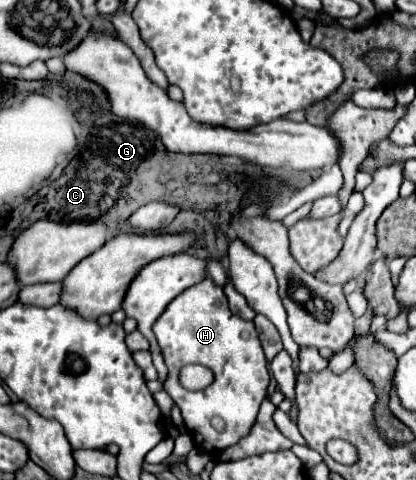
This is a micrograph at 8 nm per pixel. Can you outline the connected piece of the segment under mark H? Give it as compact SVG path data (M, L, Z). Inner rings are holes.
M204 276L204 280L186 288L184 292L180 292L166 306L162 316L154 322L152 330L156 334L160 348L162 348L164 362L170 370L170 376L164 384L164 390L178 404L180 414L184 418L184 424L186 424L188 434L192 436L194 444L206 452L212 452L212 450L228 448L230 444L236 444L242 436L246 436L246 432L250 432L250 428L258 416L262 400L268 396L268 386L270 386L268 362L264 358L264 350L262 350L262 344L258 340L258 332L254 328L254 322L248 322L240 316L234 316L226 304L226 296L224 296L222 288L218 284L214 284L214 280L210 280L210 276ZM186 364L202 364L202 366L210 368L214 372L214 382L198 392L186 390L178 380L178 374L180 374L182 366L186 366Z

